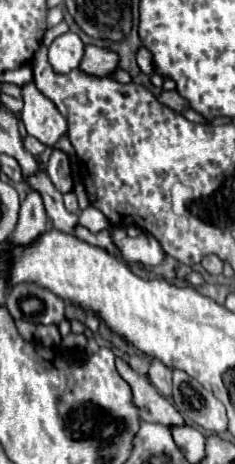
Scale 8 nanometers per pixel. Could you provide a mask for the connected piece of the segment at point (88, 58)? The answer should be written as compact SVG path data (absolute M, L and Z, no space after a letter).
M88 44L84 48L84 58L82 58L78 70L82 70L88 76L108 78L116 72L118 60L120 60L118 54L112 52L110 48L100 48L100 46Z

